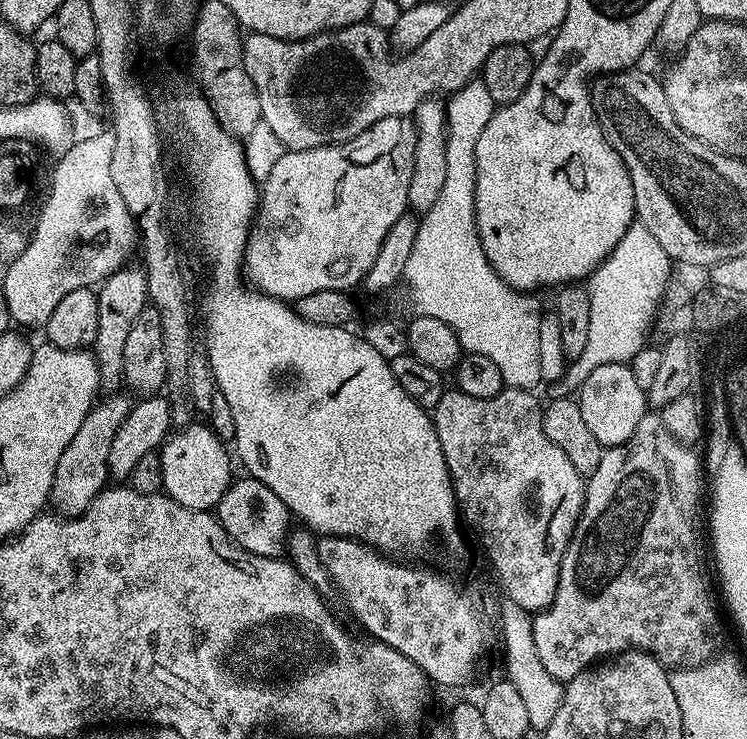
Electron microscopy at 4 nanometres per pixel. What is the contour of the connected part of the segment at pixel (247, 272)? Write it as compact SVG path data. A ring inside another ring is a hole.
M391 116L382 118L382 122L374 122L362 134L358 134L352 140L344 144L327 144L310 150L285 150L282 158L278 158L274 170L270 170L270 178L262 182L260 202L256 209L256 215L252 226L248 230L248 241L244 247L243 275L247 283L257 292L265 296L272 296L275 300L295 302L298 298L306 298L306 294L315 294L318 290L330 290L331 292L343 292L352 290L352 287L363 281L365 274L374 266L374 258L378 258L378 250L382 250L382 238L386 238L390 226L398 222L405 215L408 208L408 187L410 186L410 174L414 170L414 158L416 157L416 125L411 119L403 116Z

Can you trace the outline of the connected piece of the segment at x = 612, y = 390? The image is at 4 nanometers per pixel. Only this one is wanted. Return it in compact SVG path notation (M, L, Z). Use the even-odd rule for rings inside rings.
M607 364L598 366L578 386L578 403L582 410L582 418L590 434L598 438L604 448L613 448L630 438L634 430L638 430L638 422L646 415L649 407L646 390L638 386L631 367L628 364Z

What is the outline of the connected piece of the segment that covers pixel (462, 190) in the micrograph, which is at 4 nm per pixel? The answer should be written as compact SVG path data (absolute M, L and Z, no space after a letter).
M480 78L471 80L466 86L462 86L462 90L447 97L444 113L446 182L442 185L442 192L438 194L438 202L434 202L434 206L419 219L418 238L414 238L414 250L410 250L410 258L406 261L402 288L408 291L408 300L413 308L411 311L415 315L446 322L446 326L450 326L454 334L458 334L458 342L464 352L483 354L485 358L490 358L490 362L494 362L494 366L498 366L507 387L532 390L537 387L535 384L541 383L542 374L542 358L538 347L538 330L542 319L540 304L535 300L535 295L511 288L488 265L476 236L476 147L482 130L486 128L486 122L490 122L497 107L494 98L490 98L490 90L486 90L483 79Z

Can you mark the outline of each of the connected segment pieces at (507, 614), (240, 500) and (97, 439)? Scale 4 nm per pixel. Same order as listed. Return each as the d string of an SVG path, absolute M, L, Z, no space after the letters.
M507 598L501 599L498 604L498 632L502 637L502 644L504 640L504 664L508 667L507 679L519 683L520 692L526 698L526 711L530 713L530 718L533 722L552 720L554 714L558 714L558 706L564 697L564 684L550 678L550 674L546 674L542 662L538 662L538 650L534 650L534 638L532 637L532 616L526 610L522 610L522 606L518 606L518 602Z
M251 478L243 479L233 479L226 494L222 494L222 498L216 503L214 509L216 519L226 530L228 537L250 554L283 557L290 525L294 520L292 513L282 502L282 498L278 498L274 490L270 490L270 486Z
M108 394L97 399L92 409L82 418L82 426L78 426L78 434L70 438L70 446L58 458L58 470L54 470L52 495L50 504L59 515L80 516L90 506L90 502L99 492L103 492L109 483L108 463L110 462L110 445L114 443L114 434L118 434L118 426L130 414L133 401L121 394Z

